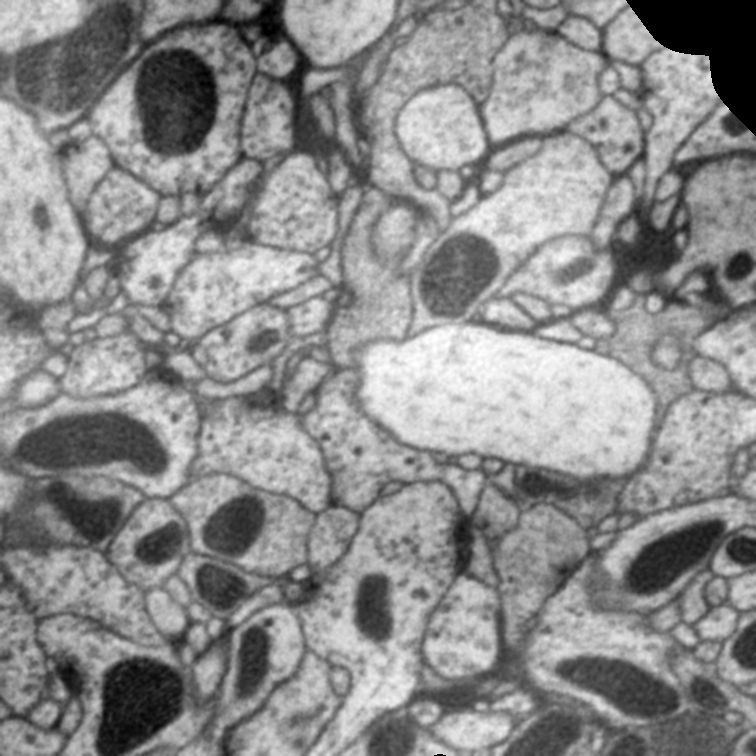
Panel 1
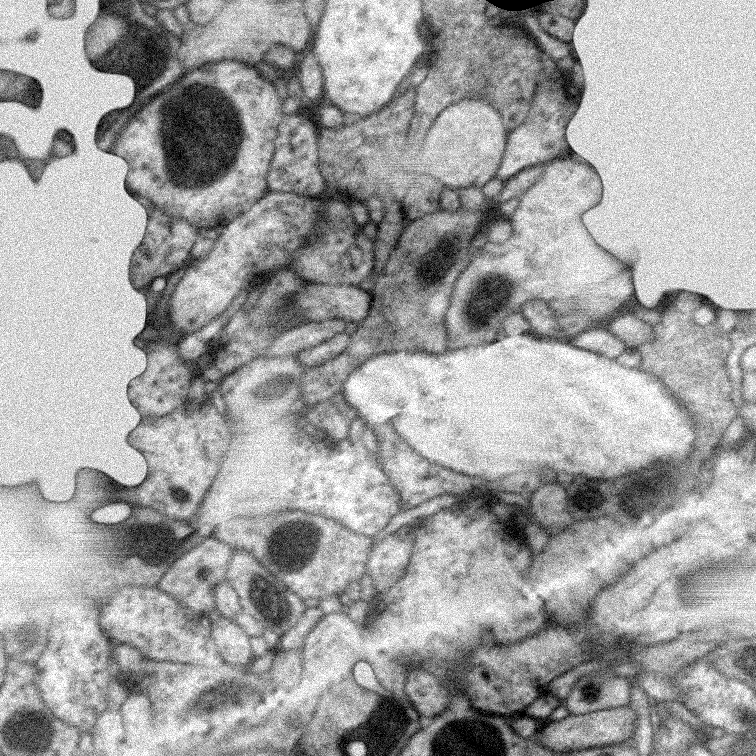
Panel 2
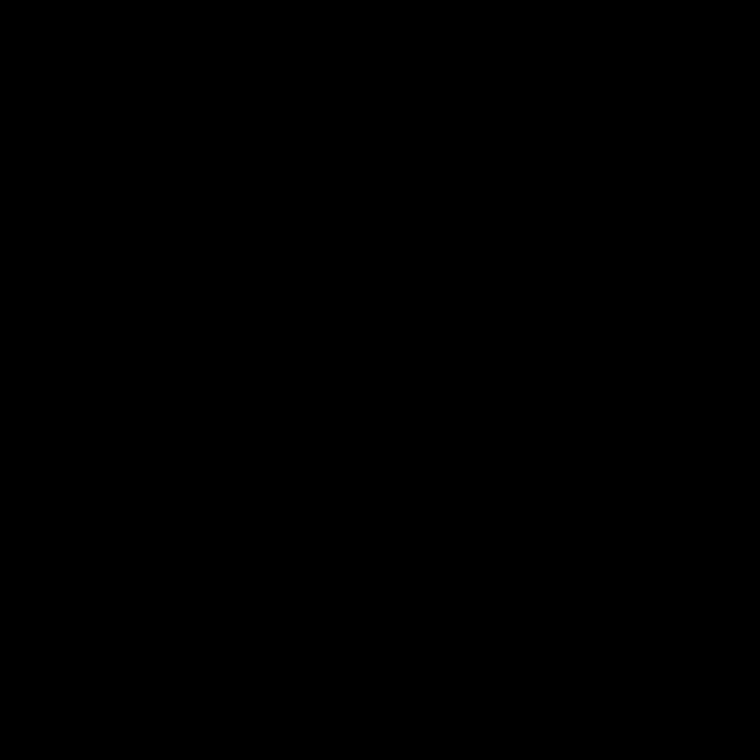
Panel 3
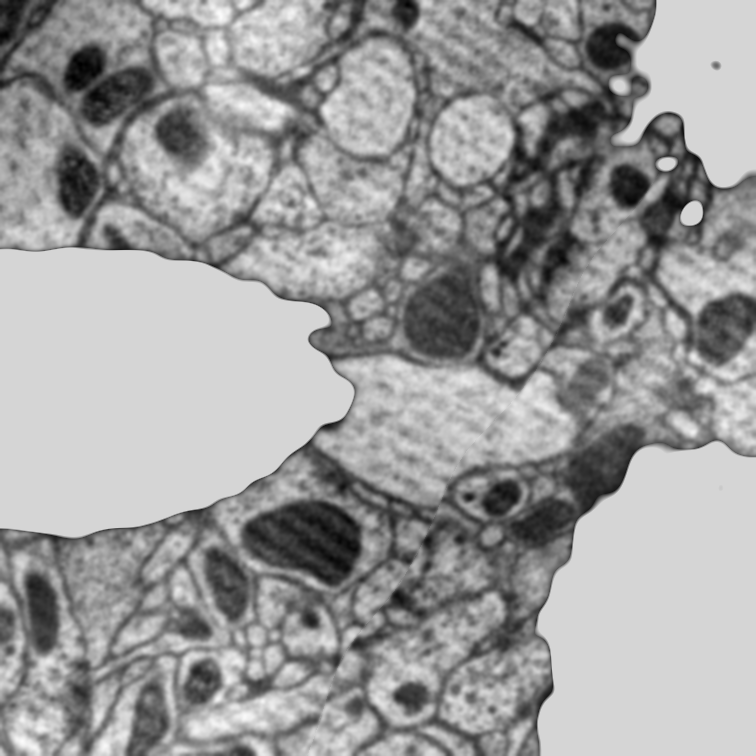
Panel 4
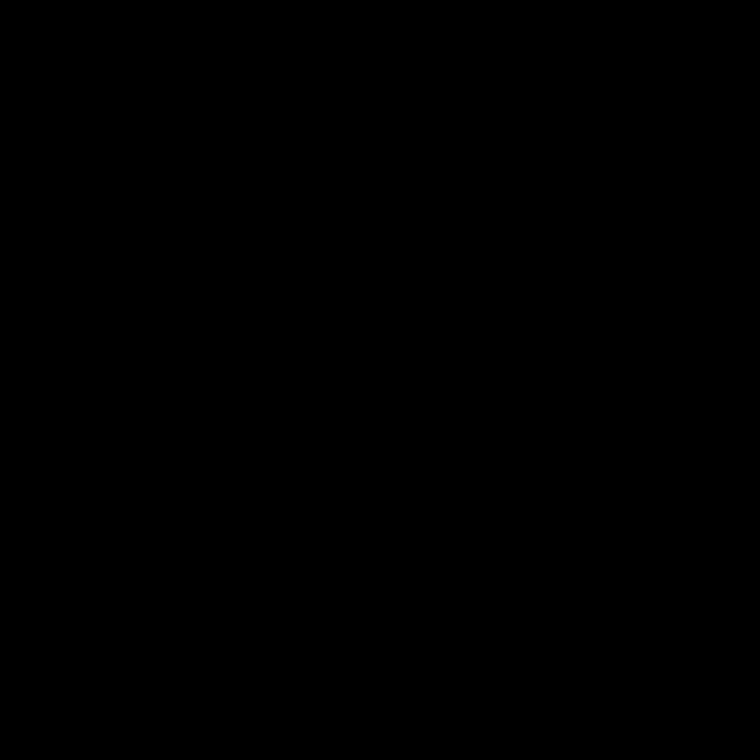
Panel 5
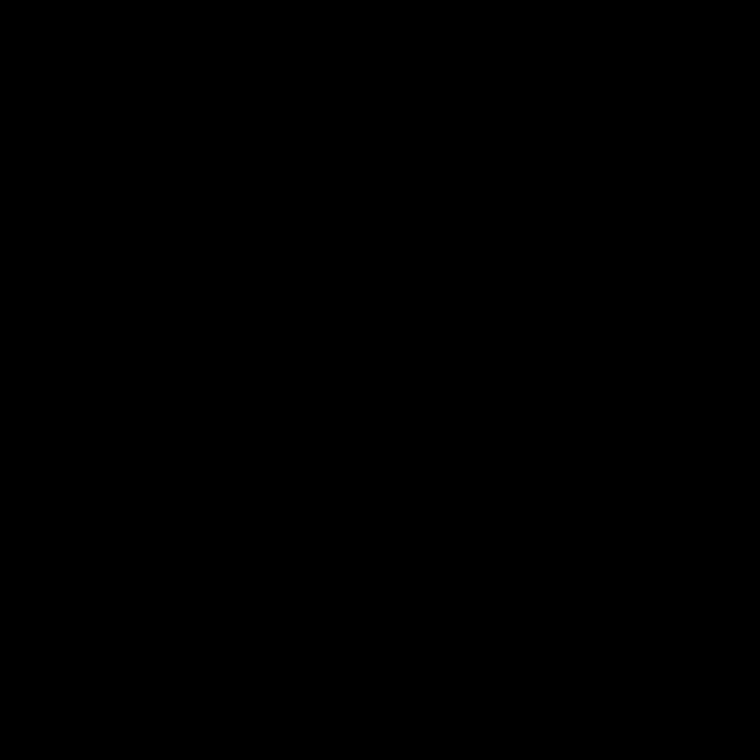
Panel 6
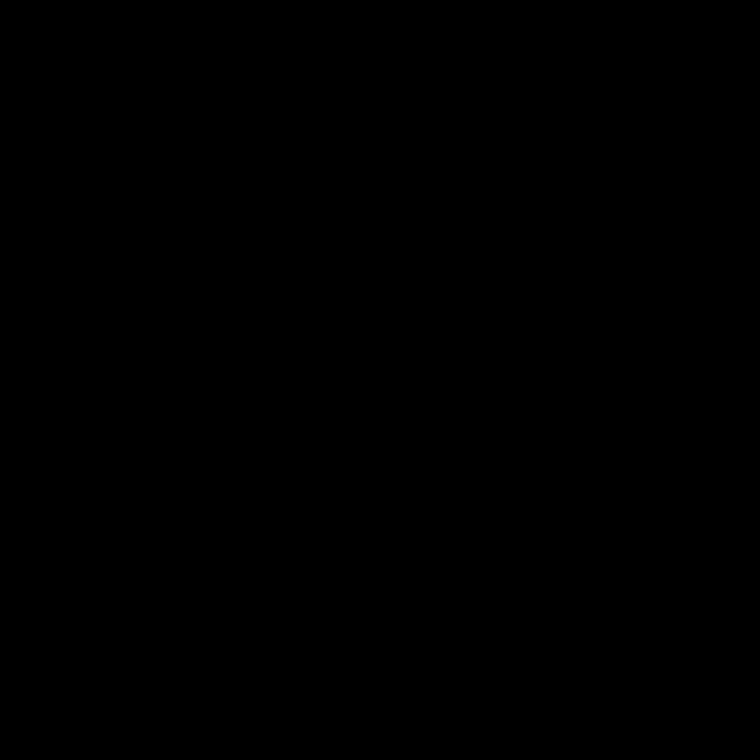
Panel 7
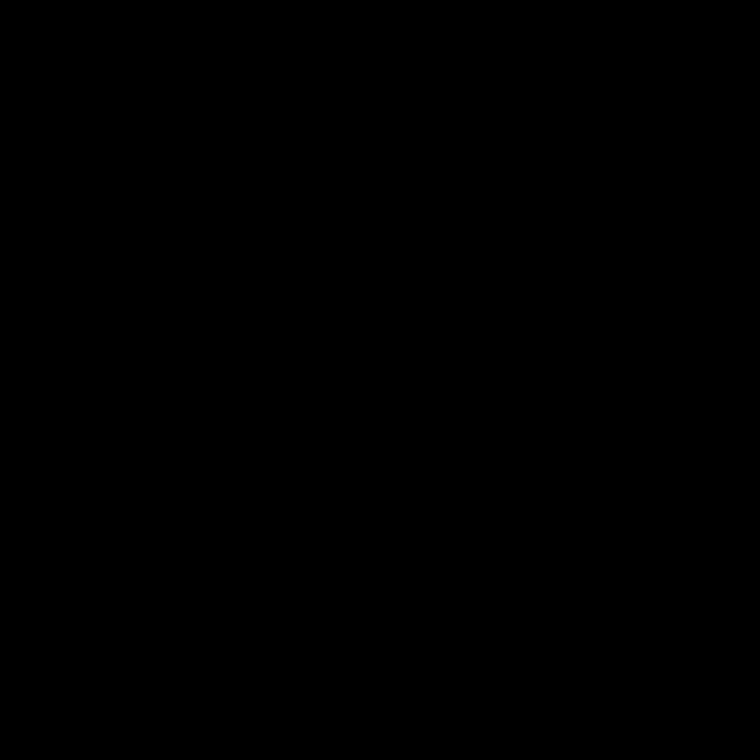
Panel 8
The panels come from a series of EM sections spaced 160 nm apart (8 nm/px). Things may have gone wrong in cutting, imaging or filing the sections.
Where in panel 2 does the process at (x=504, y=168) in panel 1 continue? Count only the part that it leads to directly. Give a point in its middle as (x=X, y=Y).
(x=411, y=306)

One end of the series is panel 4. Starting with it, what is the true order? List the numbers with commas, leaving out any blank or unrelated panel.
4, 2, 1

